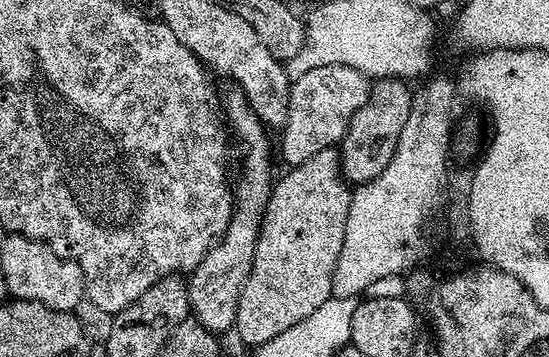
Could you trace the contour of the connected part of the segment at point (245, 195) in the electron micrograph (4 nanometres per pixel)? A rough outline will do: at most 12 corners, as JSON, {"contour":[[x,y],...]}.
{"contour":[[245,95],[223,96],[241,143],[225,235],[188,277],[192,319],[222,334],[255,262],[273,160]]}

